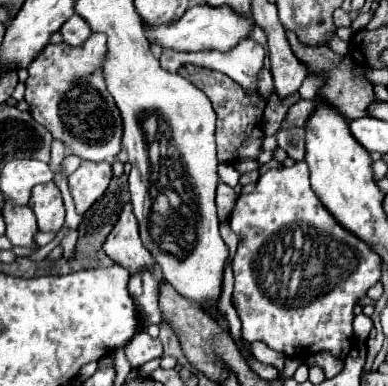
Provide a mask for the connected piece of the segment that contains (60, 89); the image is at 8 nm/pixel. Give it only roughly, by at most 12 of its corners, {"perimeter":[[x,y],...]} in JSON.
{"perimeter":[[106,35],[48,45],[30,115],[80,159],[114,161],[122,117]]}

